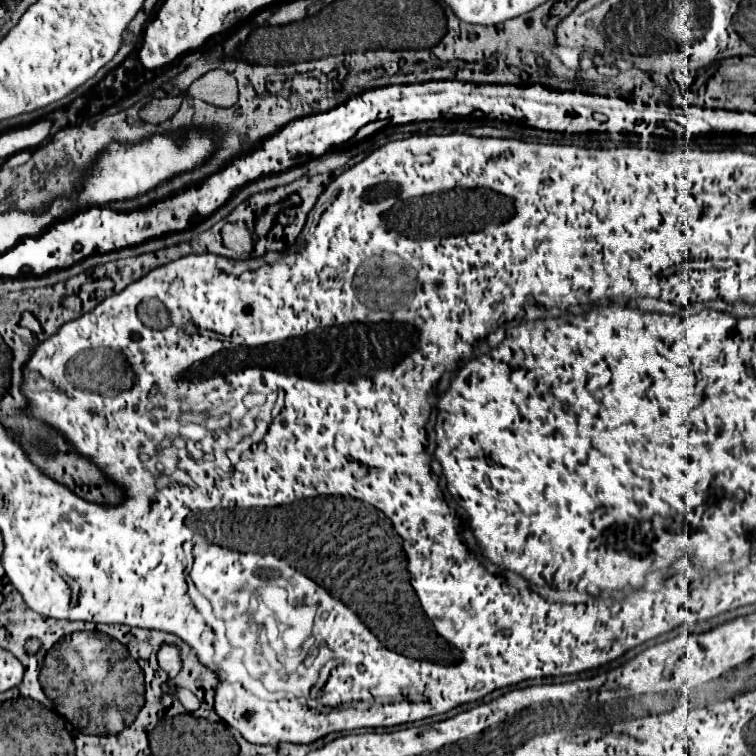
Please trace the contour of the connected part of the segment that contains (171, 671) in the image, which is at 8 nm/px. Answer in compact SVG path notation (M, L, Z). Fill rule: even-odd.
M164 645L164 649L160 649L160 653L158 653L158 663L168 673L168 679L174 679L180 671L178 649L174 645Z

